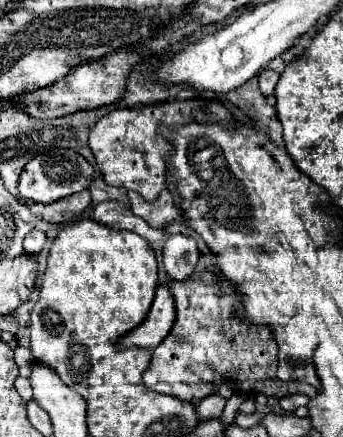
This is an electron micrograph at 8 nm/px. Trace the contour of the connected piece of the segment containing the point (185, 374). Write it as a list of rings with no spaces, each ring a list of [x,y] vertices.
[[[202,254],[192,276],[182,280],[182,282],[172,282],[170,292],[174,294],[176,300],[176,324],[172,332],[154,348],[152,352],[152,362],[148,370],[144,372],[144,384],[152,392],[160,394],[170,394],[176,396],[184,402],[198,404],[202,398],[212,394],[212,384],[231,384],[236,392],[246,392],[246,394],[266,394],[266,396],[290,396],[290,394],[306,394],[314,396],[316,390],[306,384],[298,382],[280,382],[276,378],[276,362],[278,362],[278,346],[272,338],[272,330],[268,326],[254,326],[246,324],[236,316],[236,308],[242,308],[240,296],[232,290],[230,282],[222,278],[222,274],[216,270],[216,264],[212,260],[212,254]]]

